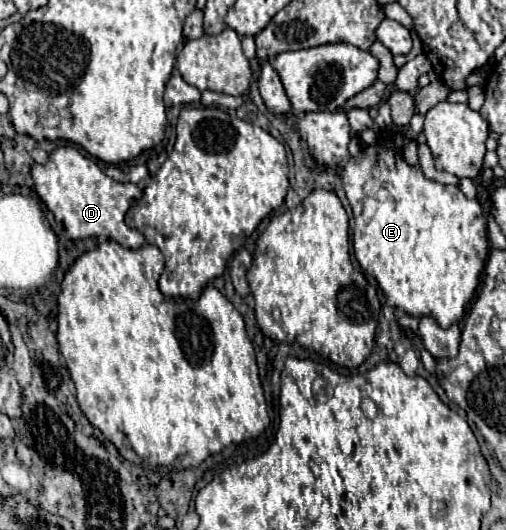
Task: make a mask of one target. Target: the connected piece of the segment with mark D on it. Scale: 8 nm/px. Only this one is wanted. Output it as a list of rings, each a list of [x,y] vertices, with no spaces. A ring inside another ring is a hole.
[[[75,146],[57,148],[45,164],[33,166],[31,176],[35,182],[35,192],[53,212],[55,220],[63,224],[71,240],[105,236],[119,242],[123,248],[139,248],[145,242],[139,230],[129,228],[123,222],[125,212],[131,208],[131,204],[143,196],[139,186],[123,184],[105,176],[101,168]]]

